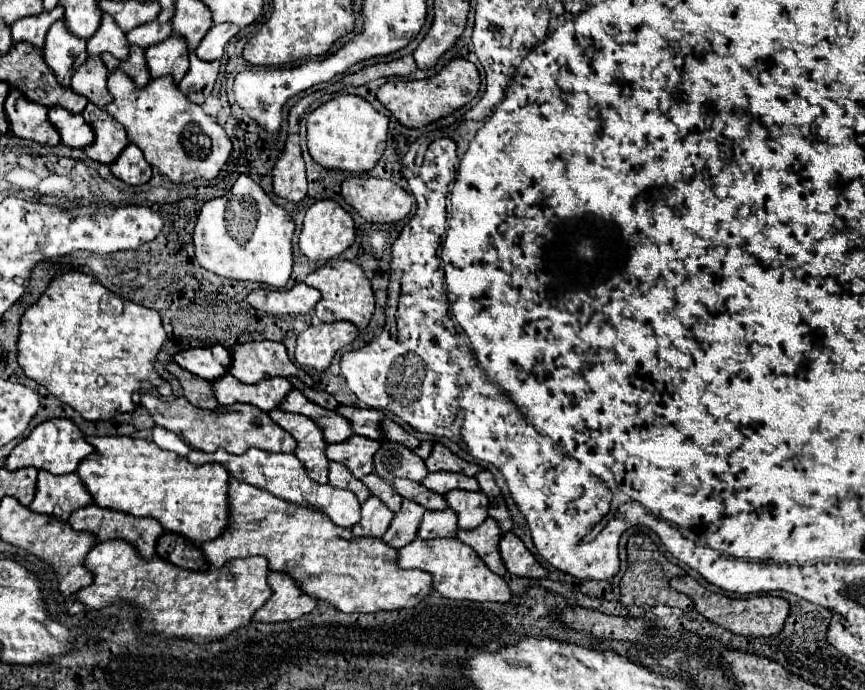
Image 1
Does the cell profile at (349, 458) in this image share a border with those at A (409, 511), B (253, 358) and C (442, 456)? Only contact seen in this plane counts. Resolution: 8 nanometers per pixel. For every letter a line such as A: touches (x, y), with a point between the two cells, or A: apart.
A: apart
B: apart
C: apart

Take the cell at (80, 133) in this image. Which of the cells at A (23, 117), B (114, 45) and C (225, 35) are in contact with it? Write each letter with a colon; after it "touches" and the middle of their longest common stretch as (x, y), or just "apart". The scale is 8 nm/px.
A: touches (53, 126)
B: apart
C: apart

